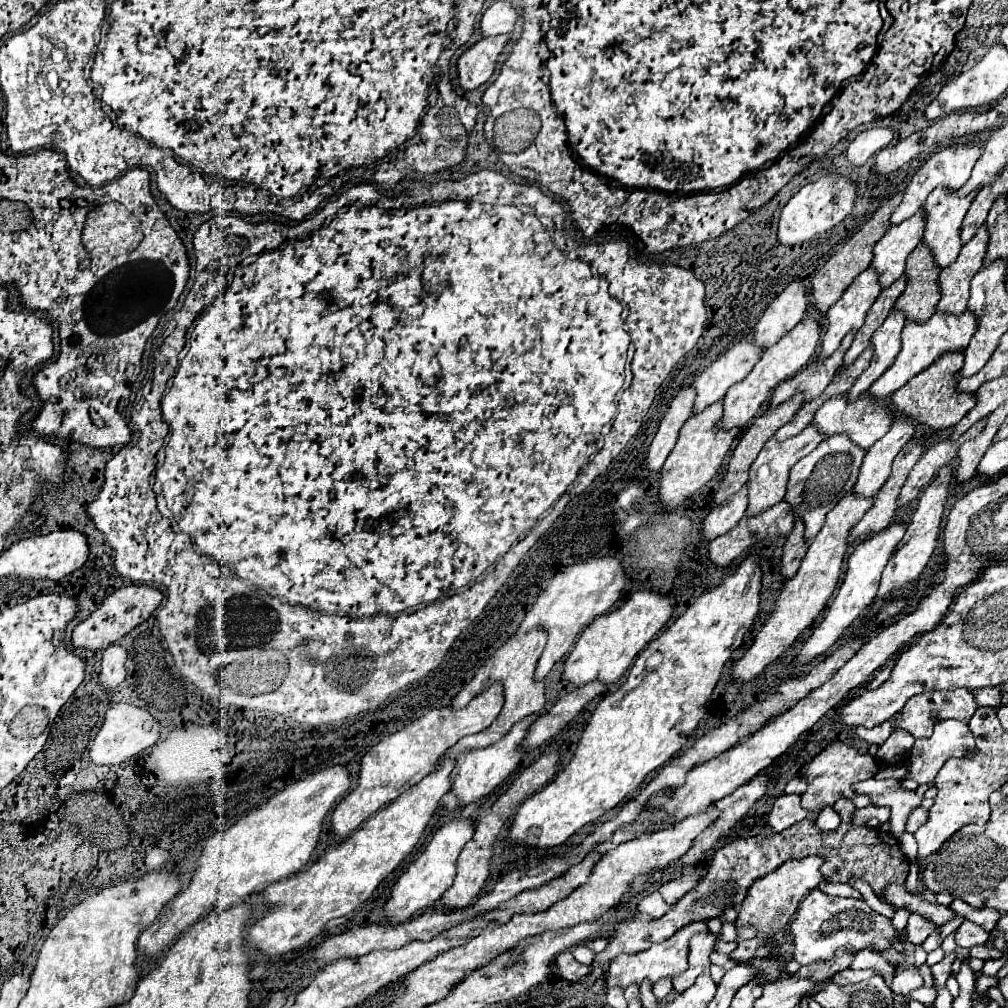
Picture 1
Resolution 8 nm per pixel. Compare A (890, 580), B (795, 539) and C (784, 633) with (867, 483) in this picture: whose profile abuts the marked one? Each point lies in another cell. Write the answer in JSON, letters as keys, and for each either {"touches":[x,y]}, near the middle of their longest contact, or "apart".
{"A":"apart","B":"apart","C":{"touches":[862,495]}}

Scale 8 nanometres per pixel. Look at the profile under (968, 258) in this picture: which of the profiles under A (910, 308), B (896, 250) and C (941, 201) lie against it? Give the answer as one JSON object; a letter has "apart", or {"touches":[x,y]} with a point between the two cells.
{"A":{"touches":[939,288]},"B":"apart","C":{"touches":[956,258]}}

